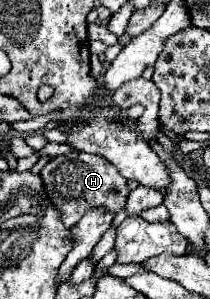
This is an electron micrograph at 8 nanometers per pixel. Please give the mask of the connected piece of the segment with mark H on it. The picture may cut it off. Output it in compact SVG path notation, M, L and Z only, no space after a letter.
M79 151L57 155L43 167L41 177L45 181L49 199L57 209L63 211L63 223L67 225L67 229L71 229L83 217L83 213L95 207L107 207L111 213L119 213L127 203L127 179L123 179L123 175L119 175L117 169L99 155Z

